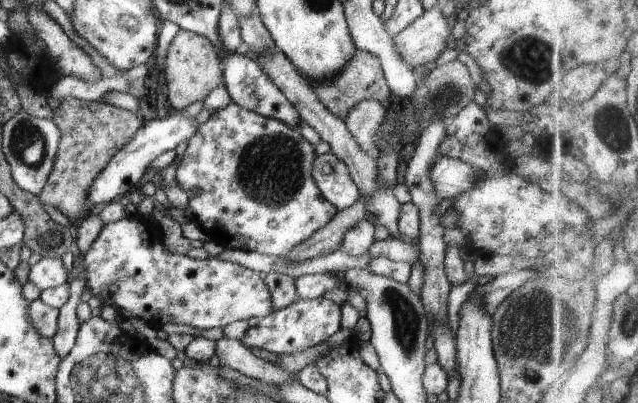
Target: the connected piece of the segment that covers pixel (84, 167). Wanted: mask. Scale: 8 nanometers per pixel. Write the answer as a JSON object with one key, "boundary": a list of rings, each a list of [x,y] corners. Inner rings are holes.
{"boundary":[[[66,97],[60,100],[60,105],[52,109],[55,125],[59,128],[61,137],[58,143],[58,150],[54,164],[47,178],[45,187],[38,193],[39,201],[44,204],[53,205],[63,215],[66,215],[75,225],[79,220],[84,219],[94,209],[88,205],[88,193],[93,181],[99,175],[100,170],[110,162],[110,159],[137,133],[137,130],[144,124],[145,119],[131,113],[129,110],[116,108],[99,100],[88,102],[77,98]]]}

